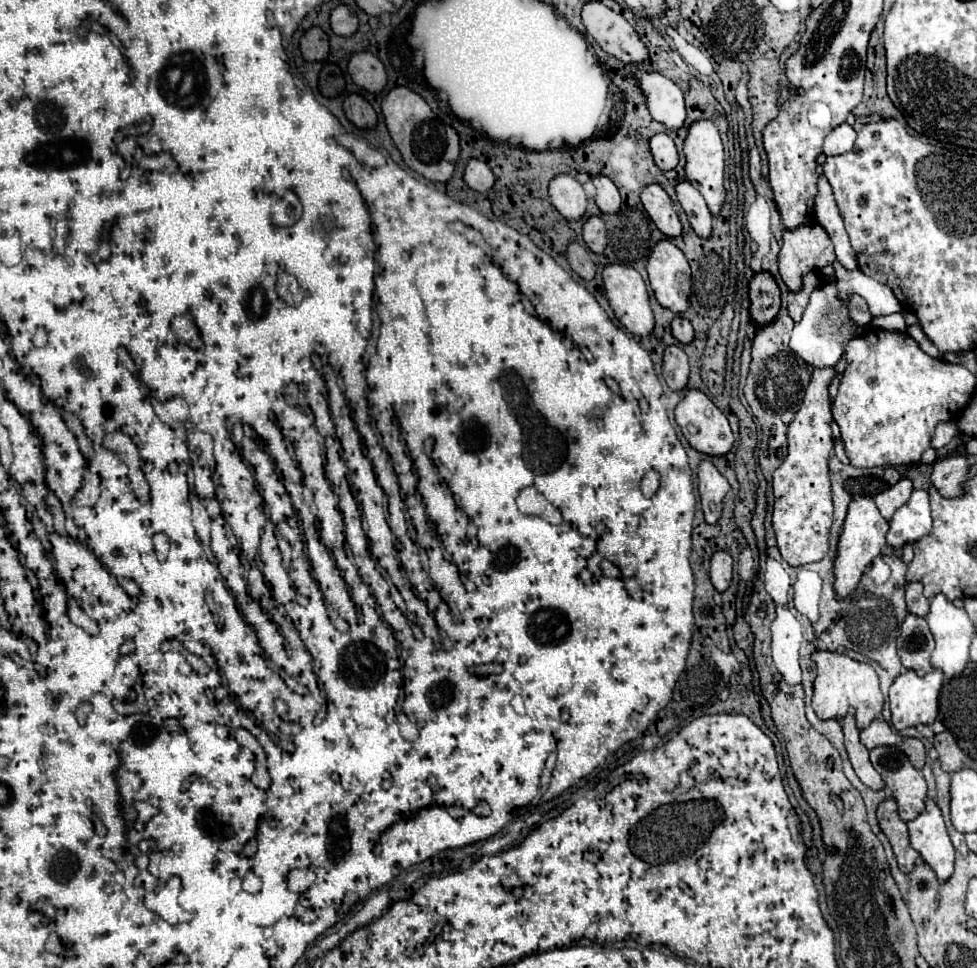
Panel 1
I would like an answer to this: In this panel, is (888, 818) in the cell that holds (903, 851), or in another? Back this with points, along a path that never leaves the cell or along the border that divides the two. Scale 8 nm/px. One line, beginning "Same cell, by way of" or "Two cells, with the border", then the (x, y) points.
Same cell, by way of (896, 833)

